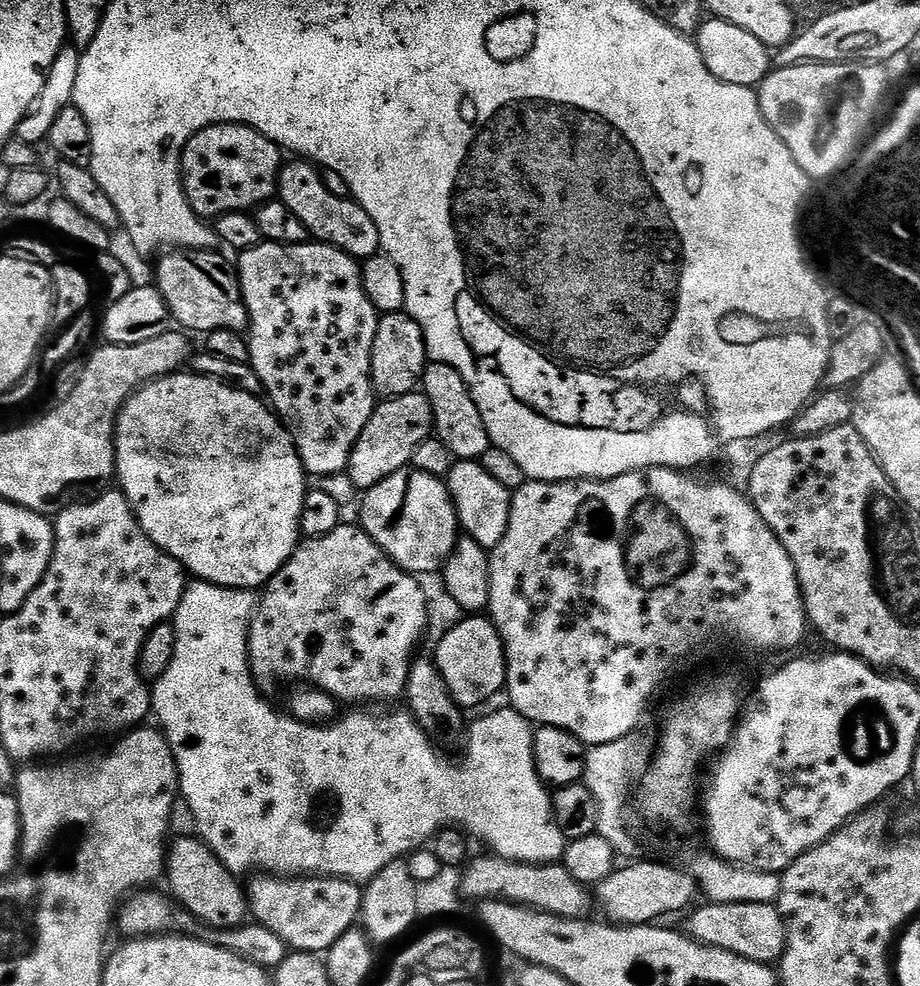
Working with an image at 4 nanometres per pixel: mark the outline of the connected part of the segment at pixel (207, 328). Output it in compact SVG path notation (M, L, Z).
M168 250L156 264L154 287L162 294L169 317L189 333L207 334L214 330L243 333L248 327L248 311L240 296L240 281L233 273L232 276L228 273L220 254L216 250Z

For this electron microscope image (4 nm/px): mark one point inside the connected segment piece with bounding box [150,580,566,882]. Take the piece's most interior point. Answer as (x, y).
(344, 799)

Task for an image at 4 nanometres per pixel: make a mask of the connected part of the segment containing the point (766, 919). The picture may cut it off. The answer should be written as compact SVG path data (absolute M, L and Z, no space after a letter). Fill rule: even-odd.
M701 903L701 908L691 909L687 935L699 944L709 944L722 950L730 950L747 960L771 965L784 953L784 919L775 904L713 904Z

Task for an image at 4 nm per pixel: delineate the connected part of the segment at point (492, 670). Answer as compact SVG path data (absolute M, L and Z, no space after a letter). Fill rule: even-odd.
M472 614L461 620L458 626L439 637L434 653L436 668L448 687L448 693L461 709L476 708L491 696L505 691L508 679L508 664L504 661L504 643L500 640L491 619Z

